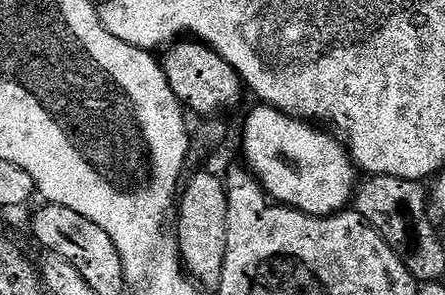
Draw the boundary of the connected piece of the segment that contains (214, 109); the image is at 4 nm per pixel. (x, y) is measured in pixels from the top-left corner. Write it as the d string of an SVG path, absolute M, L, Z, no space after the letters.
M178 41L172 44L164 55L163 66L167 85L171 85L171 93L175 93L186 112L193 114L194 111L198 117L217 117L240 101L241 91L243 92L240 73L231 65L227 65L227 61L223 61L223 57L219 57L219 53L215 53L208 43Z

